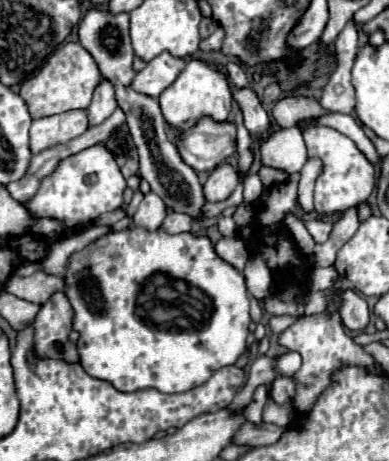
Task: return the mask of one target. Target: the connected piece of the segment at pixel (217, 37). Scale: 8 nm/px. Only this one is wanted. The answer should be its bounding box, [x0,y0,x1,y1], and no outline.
[199,26,223,52]

